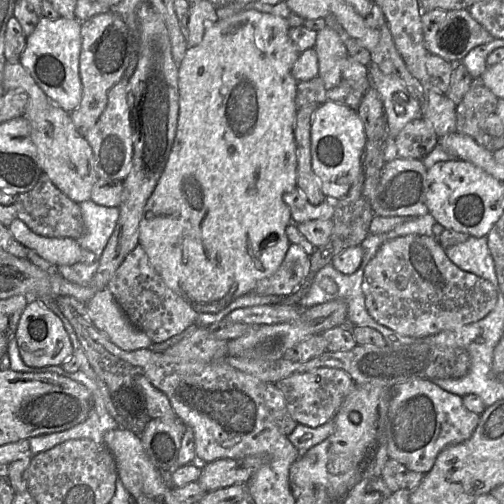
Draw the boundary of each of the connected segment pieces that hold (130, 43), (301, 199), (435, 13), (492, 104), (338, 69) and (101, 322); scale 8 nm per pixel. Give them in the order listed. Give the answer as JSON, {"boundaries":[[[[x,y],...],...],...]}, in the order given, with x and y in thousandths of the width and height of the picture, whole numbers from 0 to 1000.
{"boundaries":[[[[216,22],[181,34],[161,48],[163,93],[159,105],[157,147],[163,167],[163,196],[153,216],[139,224],[155,264],[169,272],[192,244],[214,204],[218,179],[244,155],[264,115],[276,103],[276,67],[264,63],[248,42],[230,26]]],[[[593,373],[563,385],[562,397],[571,407],[579,442],[585,444],[617,437],[653,437],[665,419],[665,403],[651,395],[633,407],[617,405]]],[[[863,18],[851,24],[837,24],[835,44],[843,91],[849,103],[901,127],[911,125],[938,95],[980,77],[937,34],[929,18]]],[[[954,153],[940,155],[913,204],[905,208],[905,260],[937,272],[952,290],[976,300],[978,274],[954,256],[954,244],[982,224],[988,192],[962,171]]],[[[655,54],[629,63],[623,91],[631,111],[633,153],[649,179],[667,173],[681,157],[681,121],[690,105],[673,67]]],[[[212,571],[192,579],[173,601],[187,645],[214,673],[250,696],[298,690],[302,675],[252,631]]]]}

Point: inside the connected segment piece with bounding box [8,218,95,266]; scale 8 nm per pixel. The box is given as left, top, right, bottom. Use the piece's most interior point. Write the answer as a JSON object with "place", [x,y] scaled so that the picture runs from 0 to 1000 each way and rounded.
{"place":[115,498]}

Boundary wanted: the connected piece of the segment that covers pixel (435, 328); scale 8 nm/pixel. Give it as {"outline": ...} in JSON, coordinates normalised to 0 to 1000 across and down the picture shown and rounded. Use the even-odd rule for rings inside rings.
{"outline":[[[812,464],[762,480],[724,530],[716,571],[724,589],[728,619],[746,639],[778,653],[786,661],[821,671],[847,669],[879,655],[899,655],[919,645],[954,635],[976,617],[986,599],[986,579],[968,556],[950,550],[940,542],[913,534],[887,510],[883,496],[877,492],[865,470],[833,464]]]}

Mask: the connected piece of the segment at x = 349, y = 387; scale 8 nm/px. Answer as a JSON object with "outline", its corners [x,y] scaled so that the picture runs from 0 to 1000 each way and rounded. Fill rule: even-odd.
{"outline":[[[635,728],[611,738],[585,740],[544,760],[560,780],[577,827],[611,847],[637,845],[665,825],[685,790],[704,772],[706,762],[681,734]]]}

